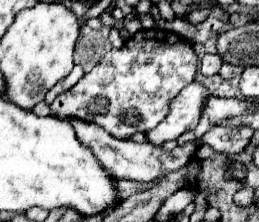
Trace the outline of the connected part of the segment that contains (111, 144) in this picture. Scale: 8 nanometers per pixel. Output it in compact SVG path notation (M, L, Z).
M68 118L68 120L74 126L78 140L84 146L88 146L94 152L96 160L118 180L128 178L128 180L136 180L136 182L150 182L154 178L166 176L166 174L182 168L192 158L192 152L196 152L196 144L184 144L184 146L176 146L172 152L162 152L158 146L154 146L150 142L138 144L134 140L116 140L102 126L94 124L94 122L78 120L78 118Z

